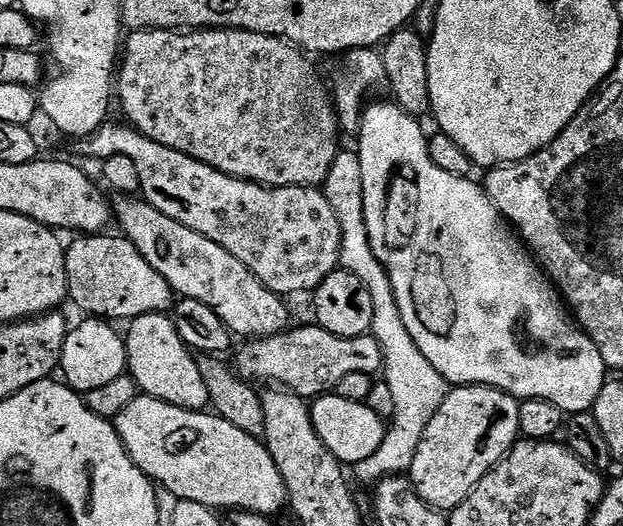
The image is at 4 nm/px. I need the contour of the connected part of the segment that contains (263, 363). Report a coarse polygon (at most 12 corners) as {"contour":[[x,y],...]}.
{"contour":[[314,323],[234,350],[244,381],[304,399],[354,373],[378,374],[373,336]]}

